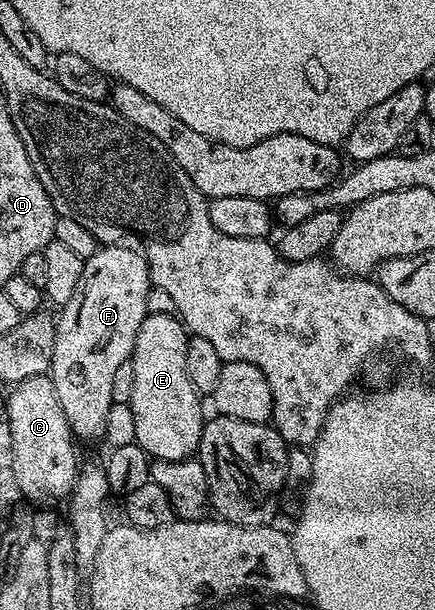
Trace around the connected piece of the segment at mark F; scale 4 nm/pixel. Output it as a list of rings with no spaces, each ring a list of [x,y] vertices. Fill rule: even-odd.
[[[104,245],[92,257],[84,260],[81,283],[77,283],[73,299],[69,299],[69,303],[58,310],[49,376],[55,388],[57,403],[61,403],[61,411],[65,411],[65,419],[72,434],[80,442],[99,441],[104,436],[106,416],[113,402],[113,378],[121,368],[121,363],[131,360],[131,353],[137,343],[137,331],[141,331],[141,323],[148,314],[146,300],[149,299],[151,289],[151,272],[138,248]]]

